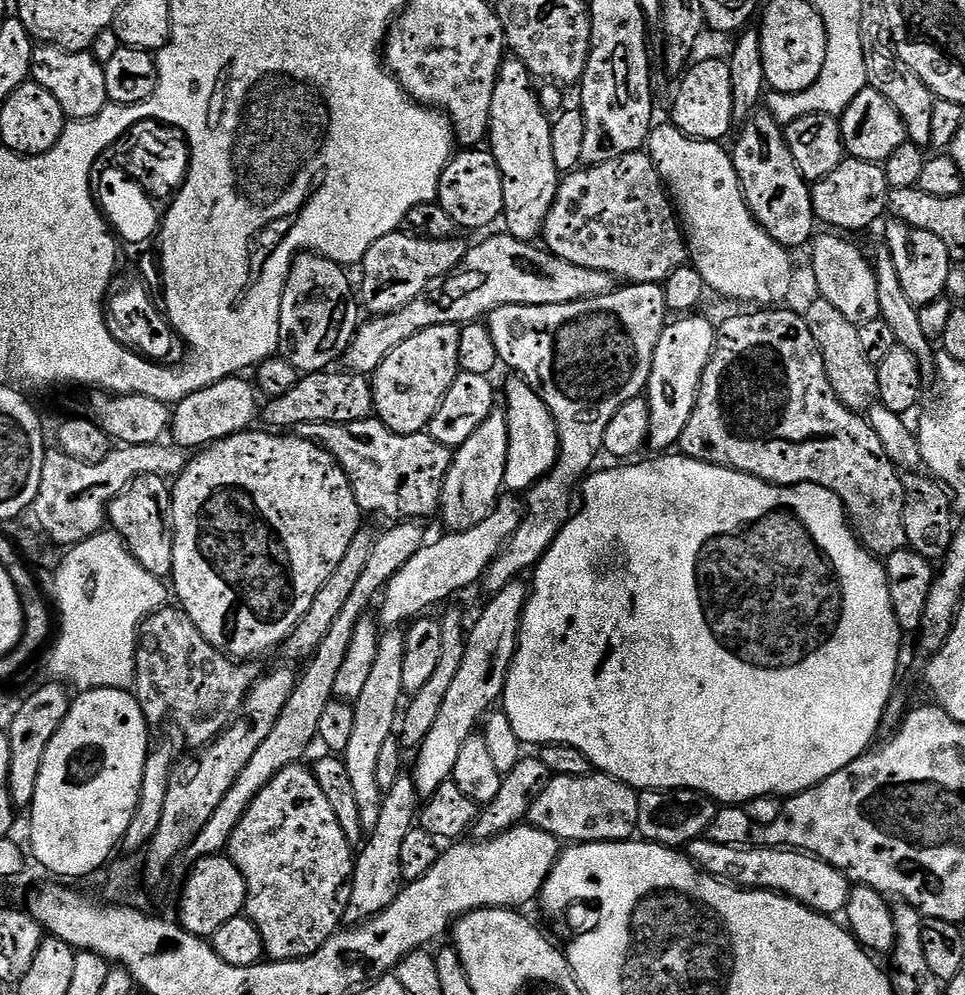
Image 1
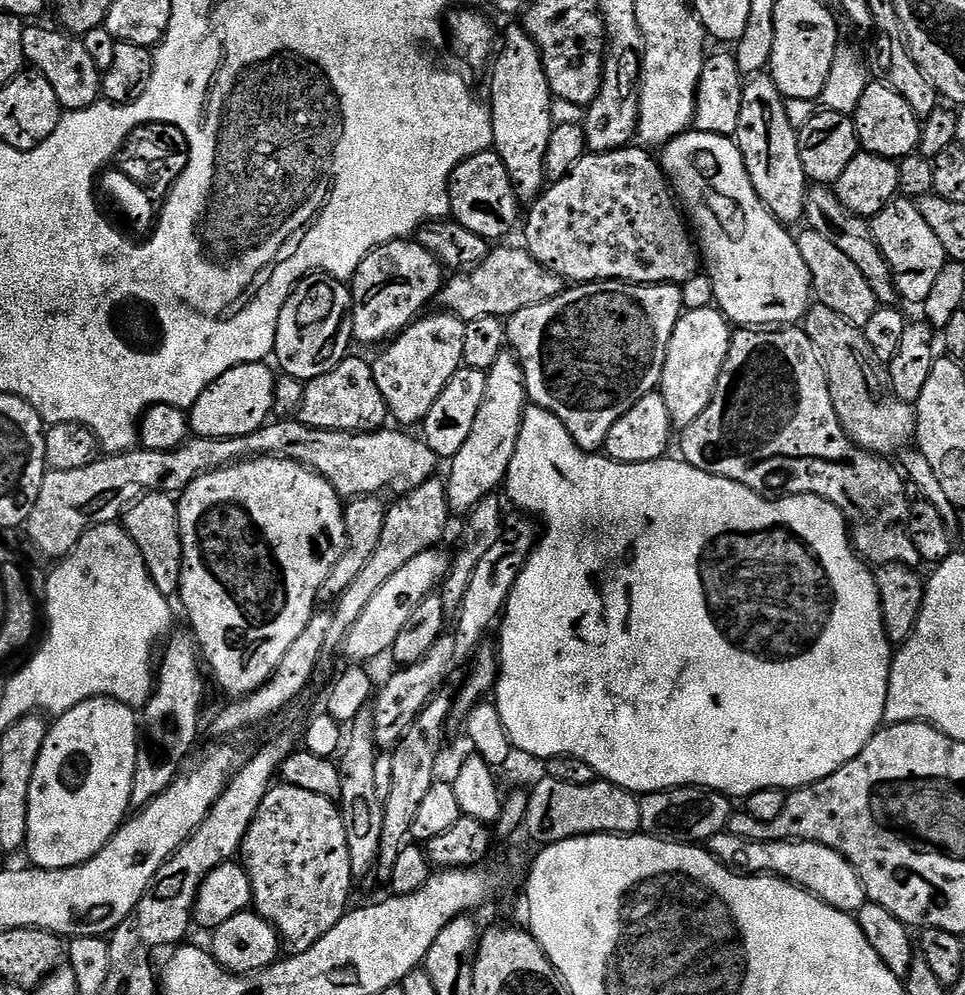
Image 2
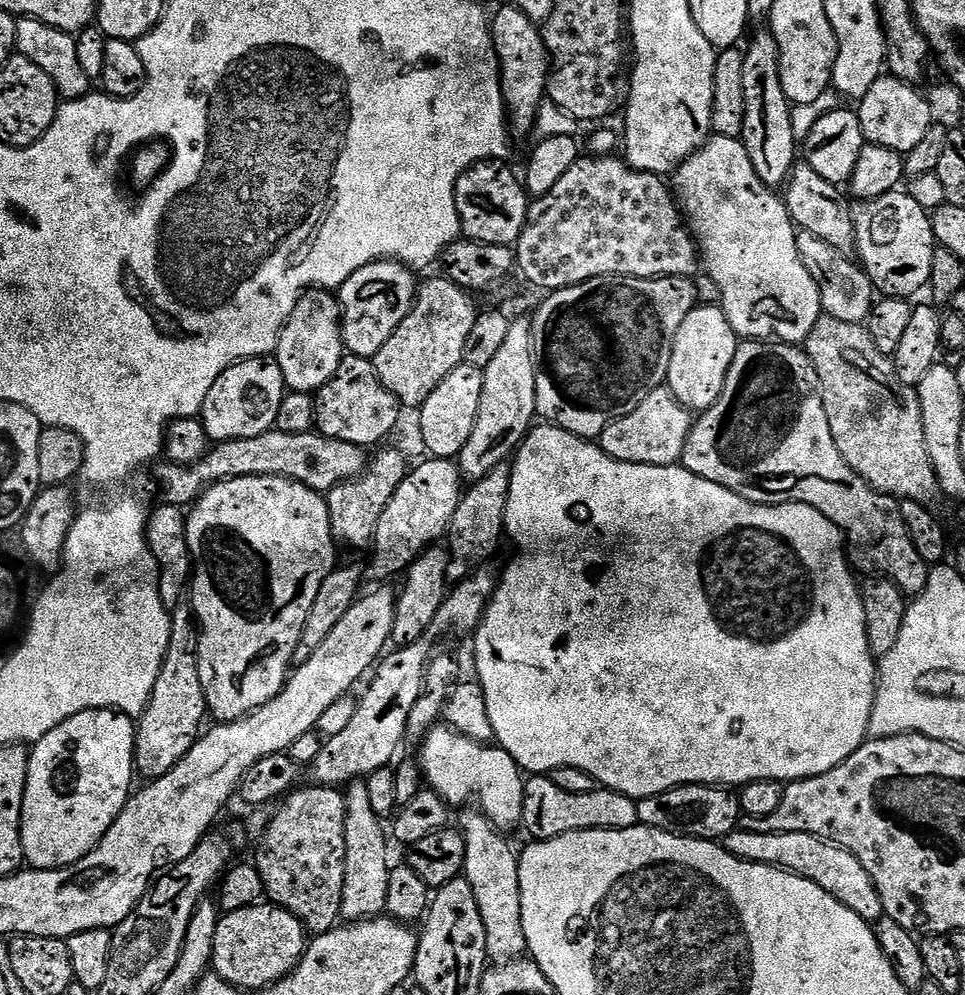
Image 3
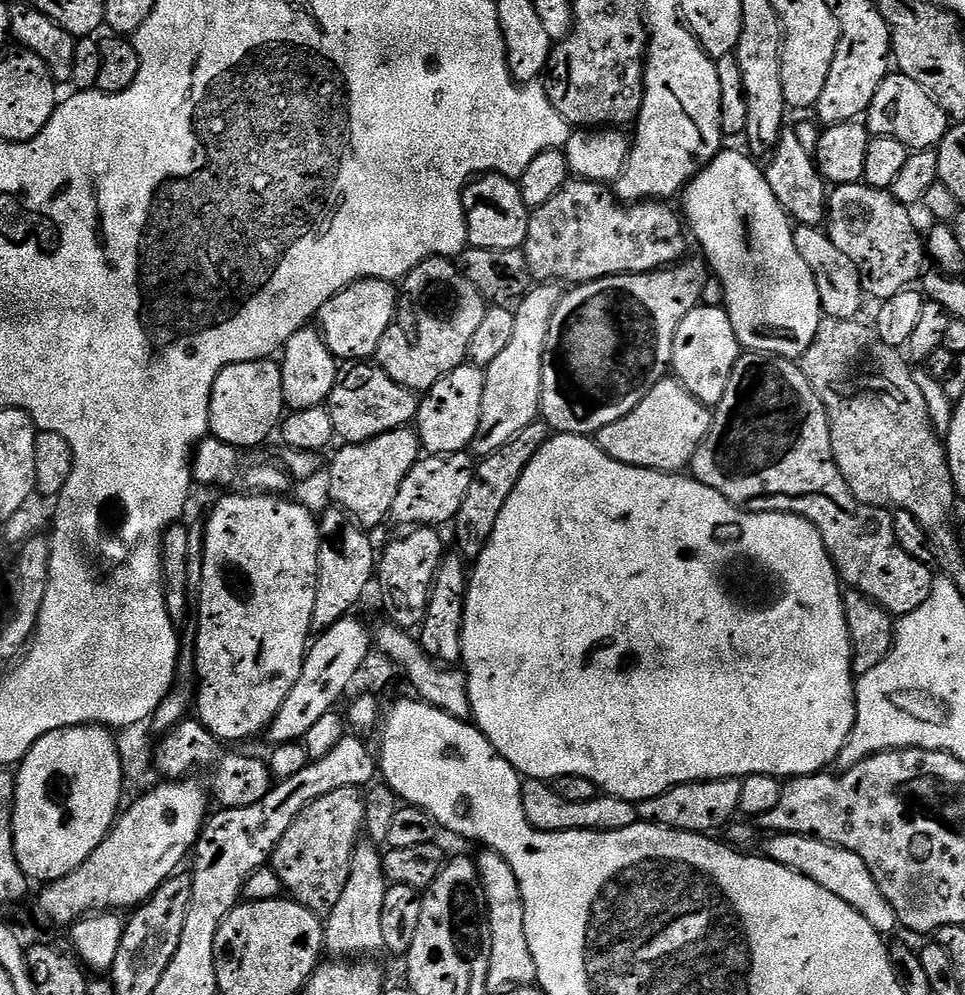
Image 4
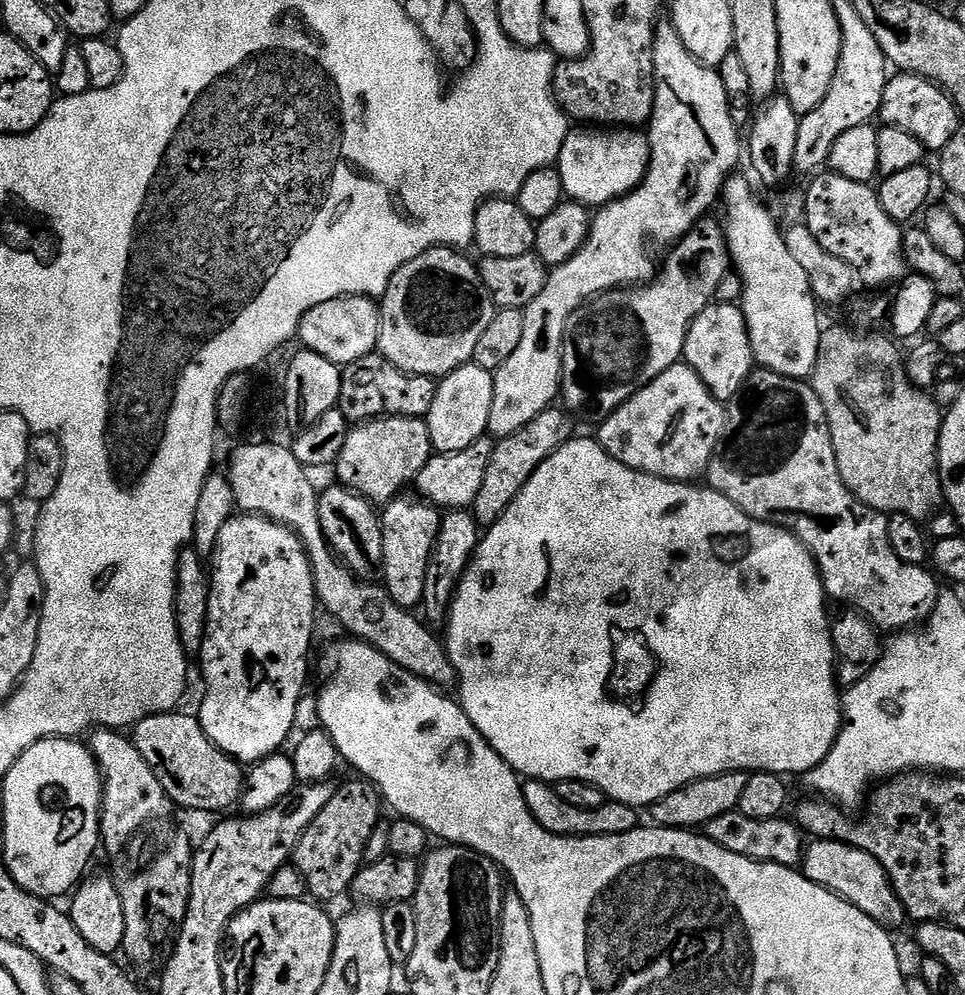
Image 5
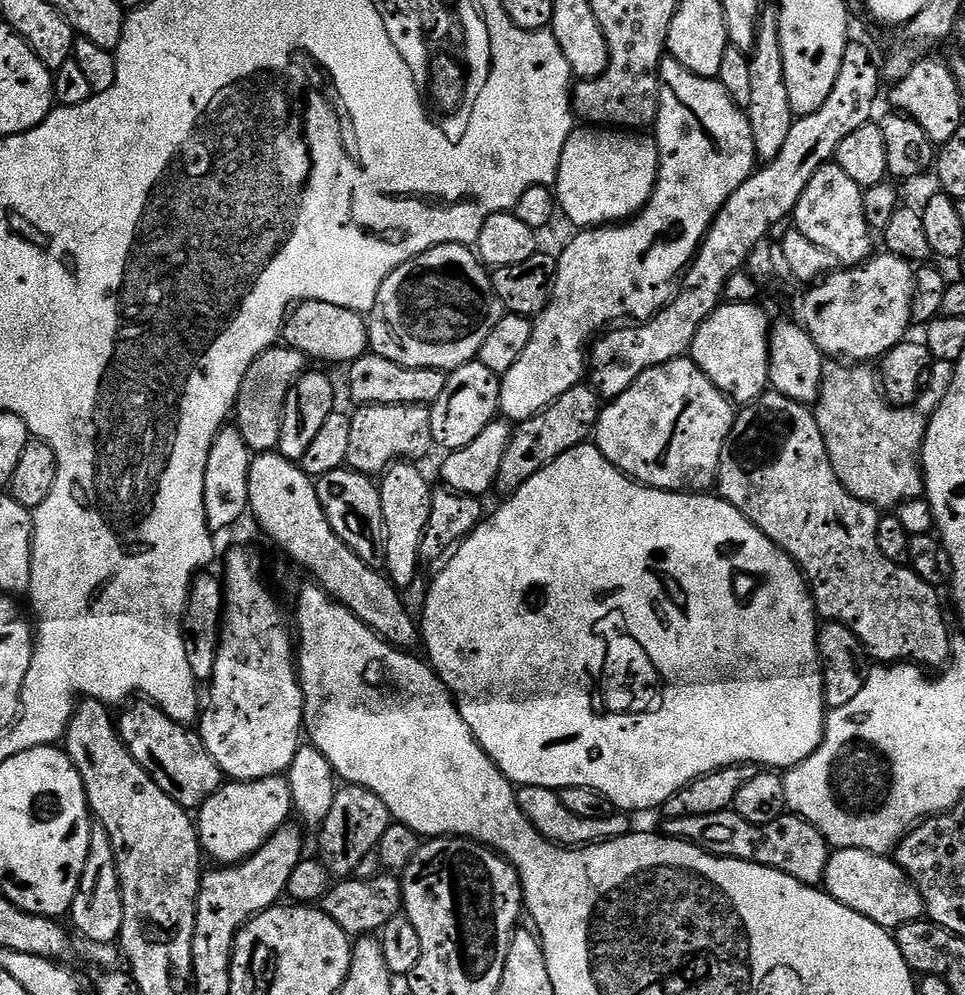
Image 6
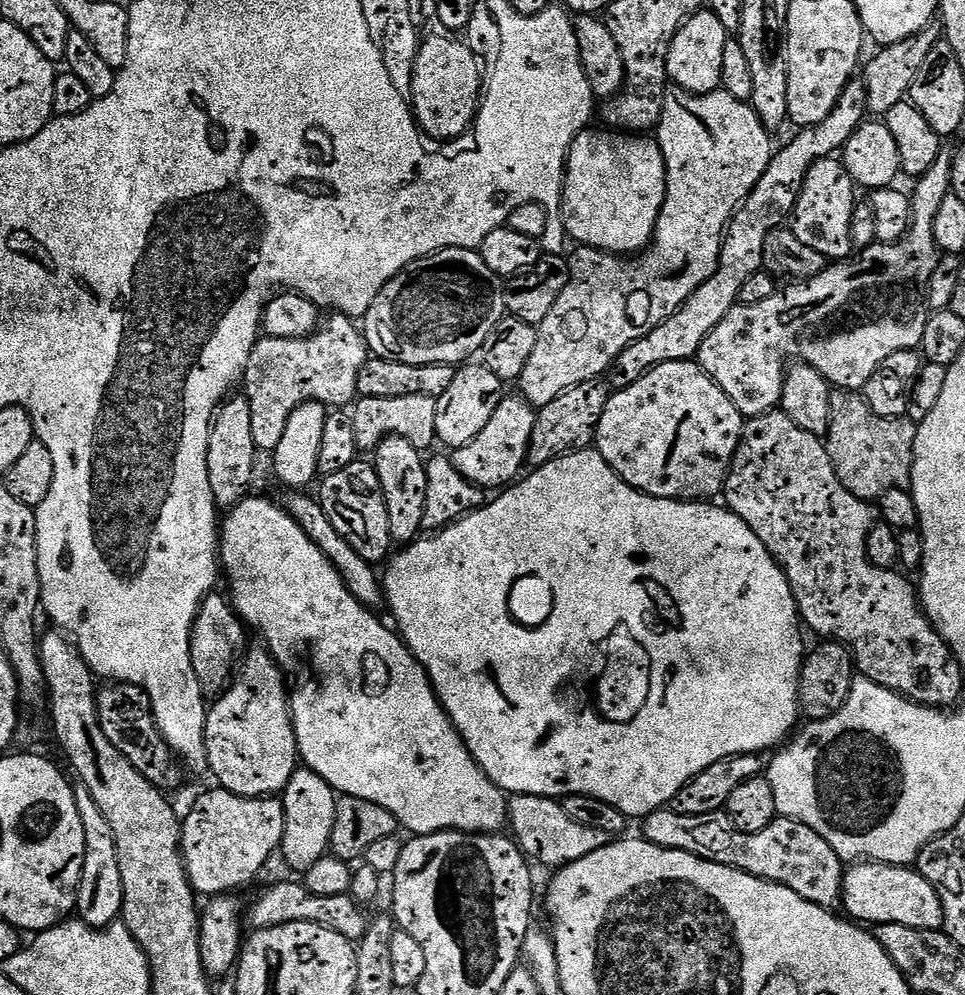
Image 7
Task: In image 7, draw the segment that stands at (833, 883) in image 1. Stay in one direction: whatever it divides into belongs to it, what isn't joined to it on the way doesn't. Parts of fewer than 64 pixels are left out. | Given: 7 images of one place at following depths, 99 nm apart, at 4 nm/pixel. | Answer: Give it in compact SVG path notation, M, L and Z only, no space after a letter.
M856 862L844 873L842 908L853 921L868 926L901 924L911 928L943 929L944 911L936 888L919 870L895 868L892 864Z

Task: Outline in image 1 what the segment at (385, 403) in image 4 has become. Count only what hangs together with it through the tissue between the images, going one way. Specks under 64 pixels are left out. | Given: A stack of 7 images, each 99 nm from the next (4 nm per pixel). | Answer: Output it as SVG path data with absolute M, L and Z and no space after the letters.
M325 370L301 375L292 390L281 396L271 397L263 405L262 420L272 430L296 430L302 424L349 424L367 420L373 415L372 381L367 375L343 370Z

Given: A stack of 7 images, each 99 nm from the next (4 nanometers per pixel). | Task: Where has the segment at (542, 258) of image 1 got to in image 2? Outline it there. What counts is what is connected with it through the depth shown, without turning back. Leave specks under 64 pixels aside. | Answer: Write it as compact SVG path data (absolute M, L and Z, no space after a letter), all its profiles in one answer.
M504 246L493 247L476 268L460 270L447 277L435 298L445 313L465 322L487 316L507 318L518 310L526 310L526 306L538 306L565 291L566 281L542 267L523 247L500 247Z

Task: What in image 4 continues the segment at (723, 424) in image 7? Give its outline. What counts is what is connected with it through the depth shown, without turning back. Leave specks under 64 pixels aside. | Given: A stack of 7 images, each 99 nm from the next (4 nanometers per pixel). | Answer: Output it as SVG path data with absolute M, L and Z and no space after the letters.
M665 378L653 386L650 394L646 394L626 418L610 422L610 426L595 433L594 439L603 452L618 462L676 474L691 465L692 456L710 430L712 418L709 405L698 402L698 398L694 398L679 380Z

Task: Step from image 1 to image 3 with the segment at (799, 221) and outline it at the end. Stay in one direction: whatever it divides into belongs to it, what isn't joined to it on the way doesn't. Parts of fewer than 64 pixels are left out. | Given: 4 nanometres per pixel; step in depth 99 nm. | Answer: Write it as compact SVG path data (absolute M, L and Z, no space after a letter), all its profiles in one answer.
M764 30L750 40L742 66L742 90L746 90L746 122L742 139L758 178L776 190L787 184L792 168L798 163L798 138L792 125L794 108L782 90L780 51L771 31Z

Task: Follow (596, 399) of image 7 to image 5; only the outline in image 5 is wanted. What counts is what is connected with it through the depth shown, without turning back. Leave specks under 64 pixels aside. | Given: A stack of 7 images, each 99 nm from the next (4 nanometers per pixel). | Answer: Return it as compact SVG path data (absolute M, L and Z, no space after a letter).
M553 406L542 410L538 418L530 418L522 430L514 430L514 434L499 437L495 441L490 454L490 466L486 466L486 474L482 478L482 486L478 489L478 498L474 498L471 513L481 526L491 526L502 518L502 514L518 498L522 486L530 482L534 470L546 462L554 450L558 450L561 444L573 439L572 424L574 420L563 407Z

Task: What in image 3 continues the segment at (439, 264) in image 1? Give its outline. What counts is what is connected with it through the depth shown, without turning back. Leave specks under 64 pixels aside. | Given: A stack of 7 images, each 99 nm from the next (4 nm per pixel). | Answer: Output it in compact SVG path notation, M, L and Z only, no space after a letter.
M374 260L362 266L338 289L340 301L340 329L344 347L351 355L375 358L386 346L386 338L402 326L416 302L417 273L399 260Z

